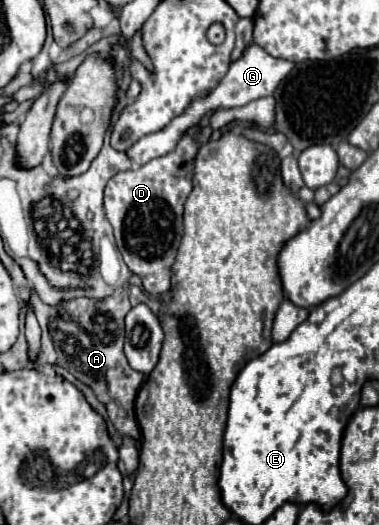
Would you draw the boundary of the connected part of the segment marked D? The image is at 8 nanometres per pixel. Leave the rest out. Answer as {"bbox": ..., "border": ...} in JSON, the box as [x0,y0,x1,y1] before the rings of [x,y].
{"bbox":[105,126,211,296],"border":[[[205,126],[197,136],[185,134],[177,148],[161,158],[155,158],[139,170],[115,174],[105,188],[105,212],[115,230],[117,246],[129,270],[143,280],[143,290],[151,296],[161,296],[169,290],[171,266],[175,262],[183,234],[183,196],[193,190],[193,168],[199,146],[211,138],[211,126]]]}

